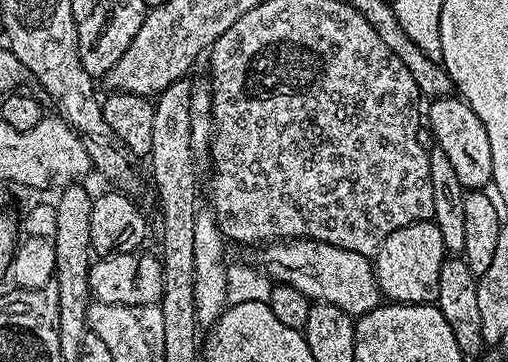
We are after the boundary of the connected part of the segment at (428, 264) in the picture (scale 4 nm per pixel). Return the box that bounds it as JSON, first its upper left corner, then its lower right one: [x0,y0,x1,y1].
[373,220,444,305]

